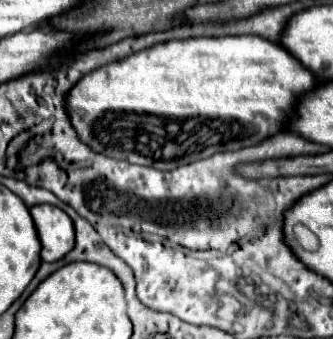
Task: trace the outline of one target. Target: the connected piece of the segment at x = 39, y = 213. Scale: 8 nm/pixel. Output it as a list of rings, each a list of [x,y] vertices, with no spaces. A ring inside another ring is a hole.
[[[34,205],[30,209],[38,239],[42,243],[42,261],[58,261],[74,247],[72,219],[54,205]]]

